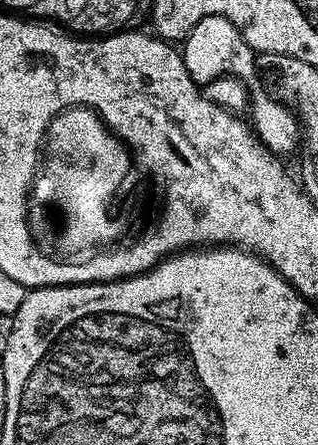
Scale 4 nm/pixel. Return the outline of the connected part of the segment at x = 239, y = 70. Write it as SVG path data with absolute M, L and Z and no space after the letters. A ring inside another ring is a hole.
M206 16L192 28L189 36L183 39L180 53L188 74L199 86L207 86L222 76L232 76L241 81L248 90L251 125L258 127L261 93L265 90L265 85L262 83L256 52L240 36L239 30L230 20L222 16Z

